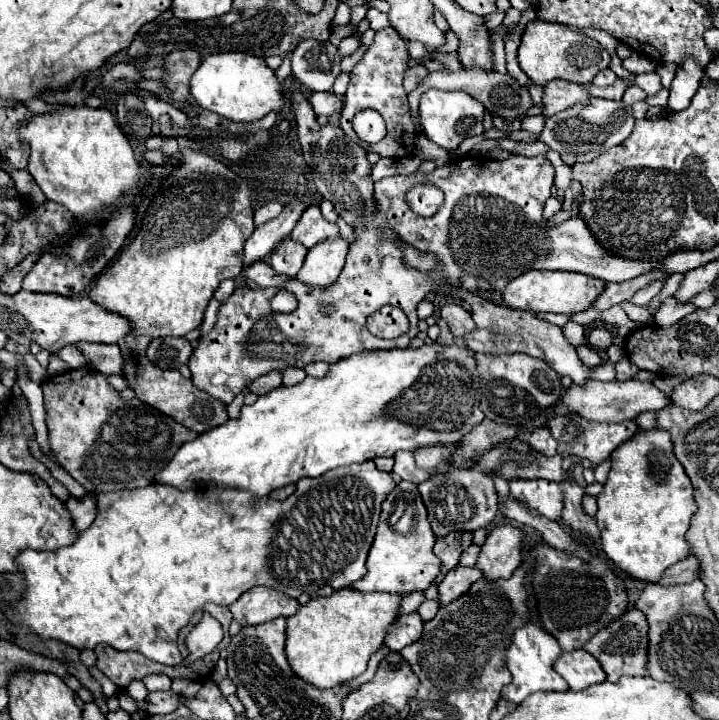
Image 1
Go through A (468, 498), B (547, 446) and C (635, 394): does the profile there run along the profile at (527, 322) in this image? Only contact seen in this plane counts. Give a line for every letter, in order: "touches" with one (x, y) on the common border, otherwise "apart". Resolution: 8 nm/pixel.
A: apart
B: apart
C: touches (582, 385)

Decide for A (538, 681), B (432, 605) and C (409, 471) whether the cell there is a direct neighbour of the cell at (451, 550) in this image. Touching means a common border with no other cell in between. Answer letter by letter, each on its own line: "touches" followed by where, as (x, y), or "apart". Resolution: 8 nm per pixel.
A: apart
B: apart
C: apart

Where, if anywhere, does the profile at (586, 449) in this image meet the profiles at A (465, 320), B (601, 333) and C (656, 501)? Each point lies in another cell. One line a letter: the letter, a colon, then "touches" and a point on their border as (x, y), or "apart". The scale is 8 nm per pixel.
A: apart
B: apart
C: touches (622, 443)

